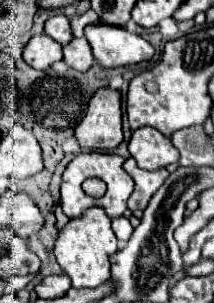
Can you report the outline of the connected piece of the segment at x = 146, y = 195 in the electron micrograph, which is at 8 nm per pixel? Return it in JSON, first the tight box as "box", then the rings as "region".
{"box":[123,157,169,211],"region":[[[129,157],[123,165],[123,169],[133,177],[135,181],[135,189],[129,197],[129,209],[137,211],[137,209],[145,209],[145,205],[149,203],[149,199],[153,197],[153,193],[165,183],[165,179],[169,177],[167,169],[157,169],[157,171],[145,171],[139,169],[137,163],[133,161],[133,157]]]}

